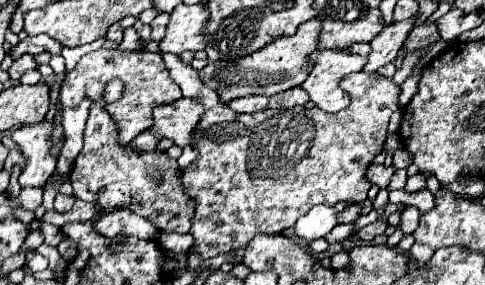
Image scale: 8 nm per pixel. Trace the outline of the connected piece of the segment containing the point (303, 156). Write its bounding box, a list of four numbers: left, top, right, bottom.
[162,54,400,262]

